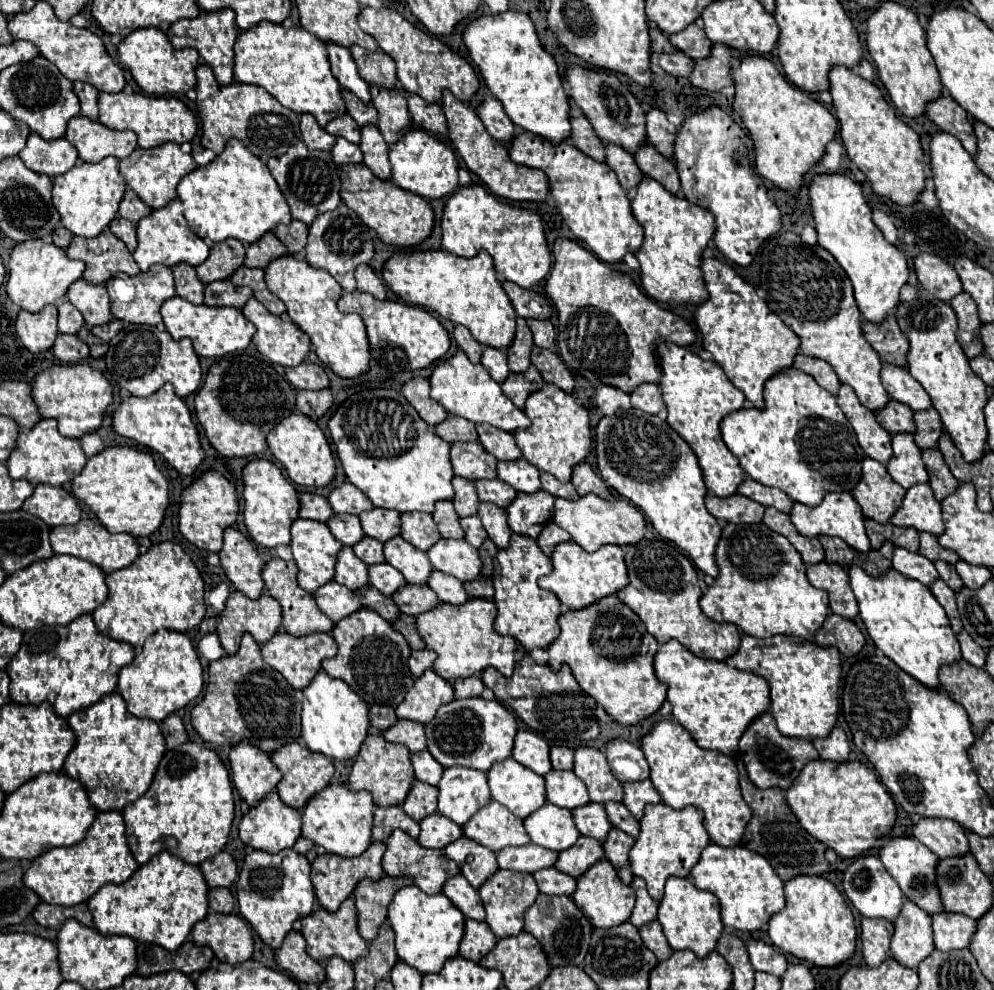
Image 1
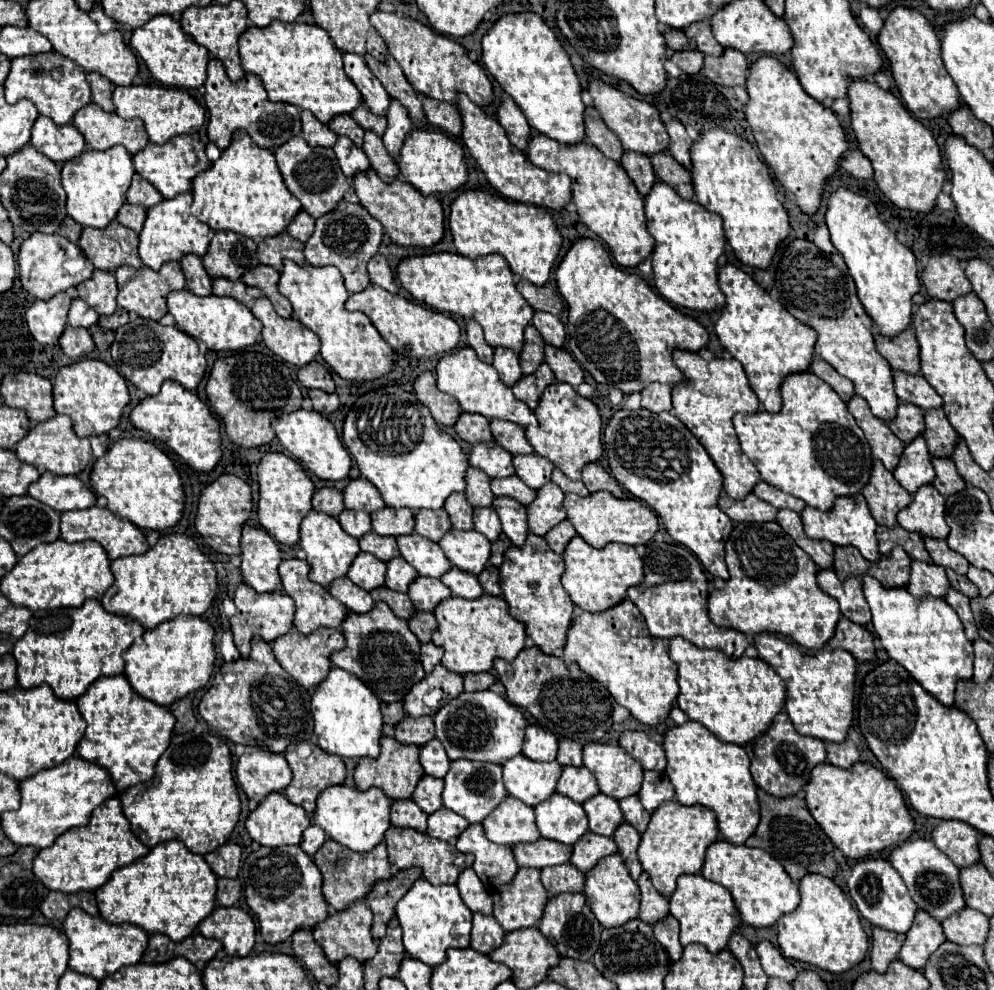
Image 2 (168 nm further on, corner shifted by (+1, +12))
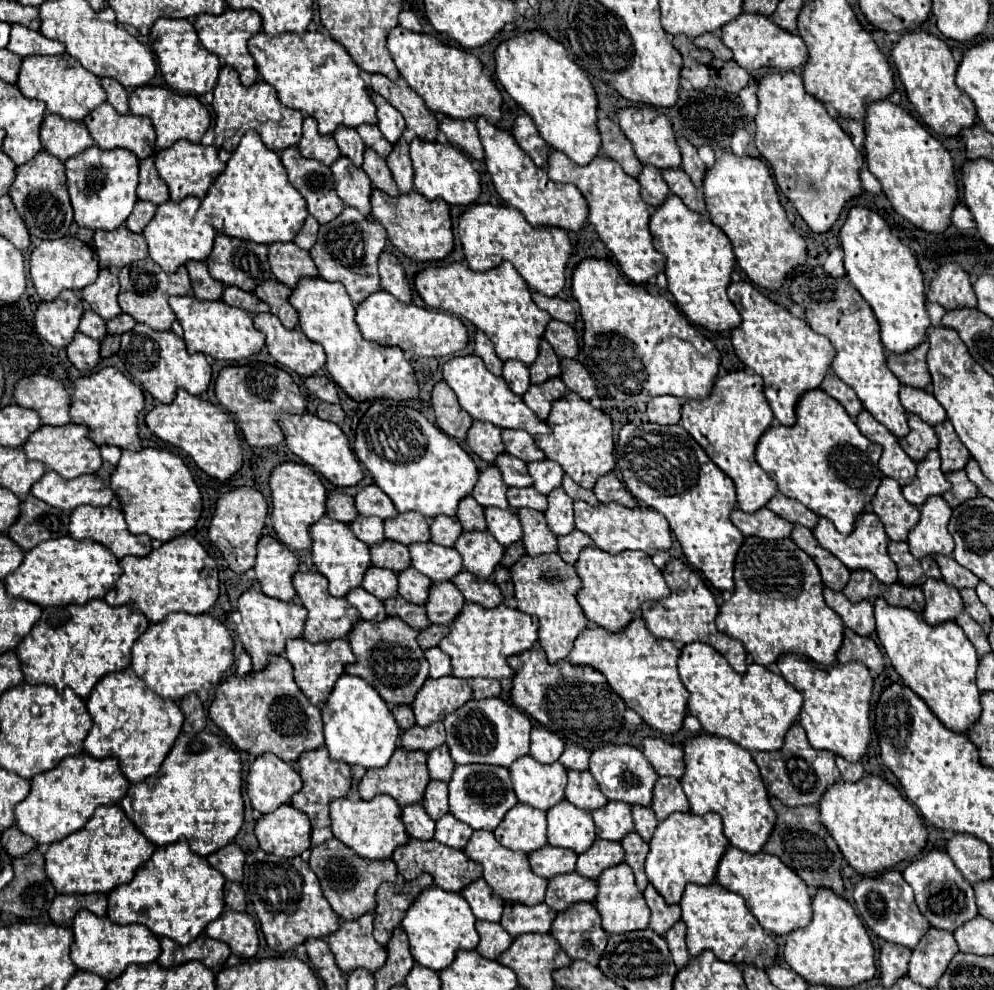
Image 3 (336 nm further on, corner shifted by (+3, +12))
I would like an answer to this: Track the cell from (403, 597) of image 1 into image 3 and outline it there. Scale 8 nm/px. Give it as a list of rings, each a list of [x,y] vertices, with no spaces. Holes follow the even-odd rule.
[[[434,582],[430,588],[430,600],[426,604],[428,620],[432,624],[448,626],[456,620],[456,616],[462,612],[462,606],[466,604],[462,592],[454,586],[454,582]]]

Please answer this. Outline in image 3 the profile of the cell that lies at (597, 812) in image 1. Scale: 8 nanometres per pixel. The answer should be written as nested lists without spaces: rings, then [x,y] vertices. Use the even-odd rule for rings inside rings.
[[[608,802],[606,806],[592,812],[596,834],[604,840],[622,840],[628,832],[634,832],[632,812],[628,804]]]

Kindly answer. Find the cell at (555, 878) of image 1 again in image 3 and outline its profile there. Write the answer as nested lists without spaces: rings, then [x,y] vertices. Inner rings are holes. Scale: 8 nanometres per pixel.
[[[572,872],[550,880],[550,888],[546,892],[544,902],[556,912],[564,912],[576,902],[594,902],[594,898],[596,898],[596,882],[582,878],[578,872]]]

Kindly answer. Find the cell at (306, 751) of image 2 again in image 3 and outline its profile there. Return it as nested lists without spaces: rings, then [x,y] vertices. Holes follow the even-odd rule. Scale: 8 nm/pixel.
[[[318,748],[318,750],[310,750],[310,752],[304,752],[298,762],[300,766],[300,776],[304,780],[304,786],[300,792],[294,794],[294,800],[292,800],[292,806],[300,812],[304,812],[312,826],[314,828],[322,828],[322,826],[330,826],[330,802],[336,800],[336,798],[346,798],[350,786],[352,786],[352,778],[350,778],[350,766],[348,764],[342,764],[342,762],[336,762],[336,760],[330,760],[326,748]]]

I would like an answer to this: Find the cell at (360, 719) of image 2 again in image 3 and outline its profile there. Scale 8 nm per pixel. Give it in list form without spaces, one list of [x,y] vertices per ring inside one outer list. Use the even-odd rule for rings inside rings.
[[[344,674],[336,682],[328,702],[322,706],[322,720],[324,720],[326,748],[332,760],[340,760],[350,766],[360,764],[366,770],[370,770],[386,766],[396,750],[400,728],[392,716],[392,710],[378,696],[378,692],[358,676]]]

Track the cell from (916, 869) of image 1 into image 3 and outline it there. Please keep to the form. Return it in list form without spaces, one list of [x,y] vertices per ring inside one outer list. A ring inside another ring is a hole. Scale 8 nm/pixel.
[[[946,852],[922,854],[916,860],[912,860],[902,874],[904,874],[904,880],[914,890],[916,906],[920,908],[920,912],[928,918],[928,922],[934,928],[954,932],[964,922],[978,916],[972,884],[962,876],[962,872],[954,866],[954,862],[950,860],[950,856]]]

